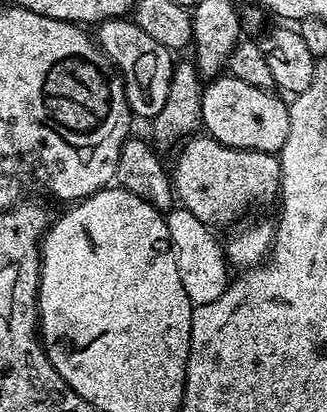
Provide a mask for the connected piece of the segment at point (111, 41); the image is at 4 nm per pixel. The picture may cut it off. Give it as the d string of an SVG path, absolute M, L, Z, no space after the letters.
M128 17L109 18L96 27L95 41L113 63L125 85L125 96L130 111L138 119L151 120L159 116L163 104L167 101L167 91L171 88L171 72L175 65L174 51L163 48L143 28L139 28Z

